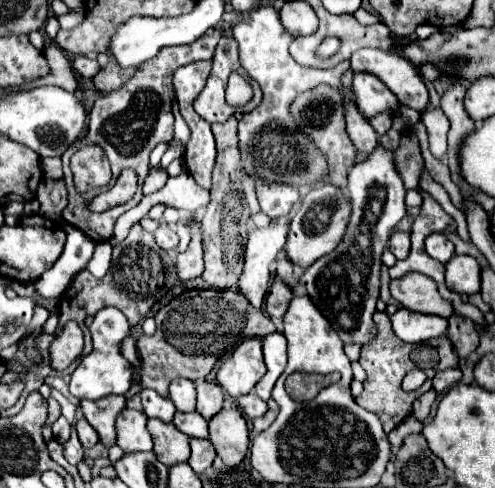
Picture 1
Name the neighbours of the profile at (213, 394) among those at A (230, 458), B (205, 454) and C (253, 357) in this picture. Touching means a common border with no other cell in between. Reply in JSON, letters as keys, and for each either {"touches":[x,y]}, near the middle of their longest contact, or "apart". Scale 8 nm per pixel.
{"A":{"touches":[214,414]},"B":"apart","C":{"touches":[221,388]}}

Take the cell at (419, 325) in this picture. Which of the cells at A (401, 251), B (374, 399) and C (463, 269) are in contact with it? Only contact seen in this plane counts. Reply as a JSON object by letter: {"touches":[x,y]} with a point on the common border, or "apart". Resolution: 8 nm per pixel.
{"A":"apart","B":{"touches":[396,334]},"C":"apart"}

